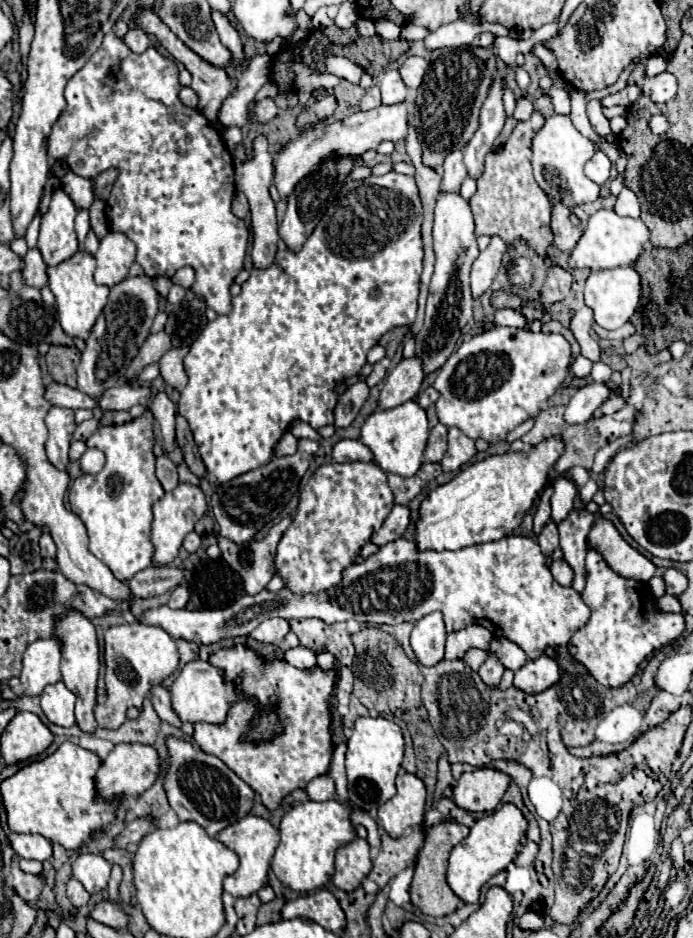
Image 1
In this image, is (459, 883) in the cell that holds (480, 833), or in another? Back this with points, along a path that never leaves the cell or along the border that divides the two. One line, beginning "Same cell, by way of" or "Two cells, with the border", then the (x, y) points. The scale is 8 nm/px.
Same cell, by way of (467, 858)

